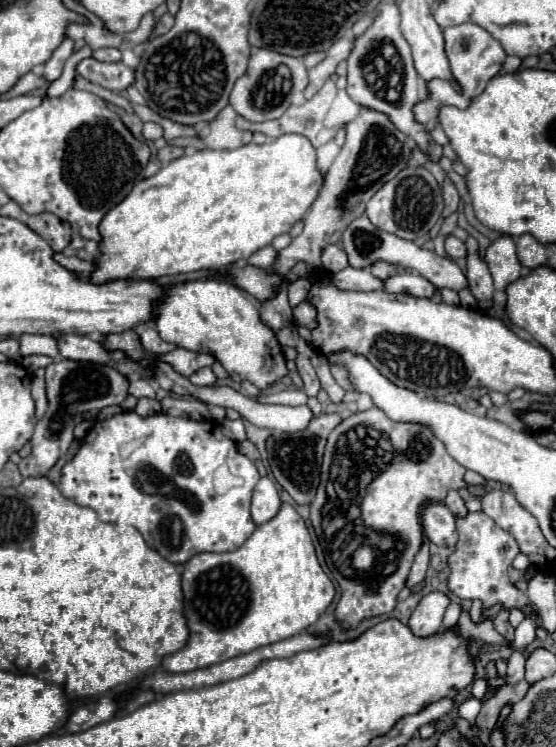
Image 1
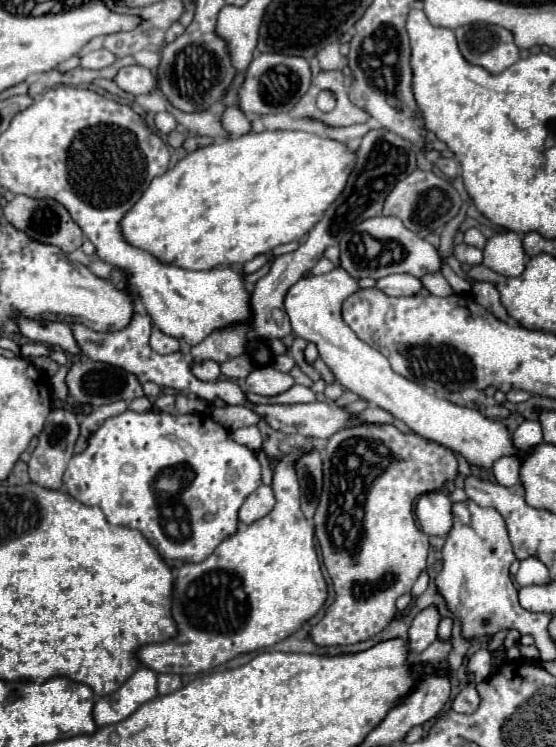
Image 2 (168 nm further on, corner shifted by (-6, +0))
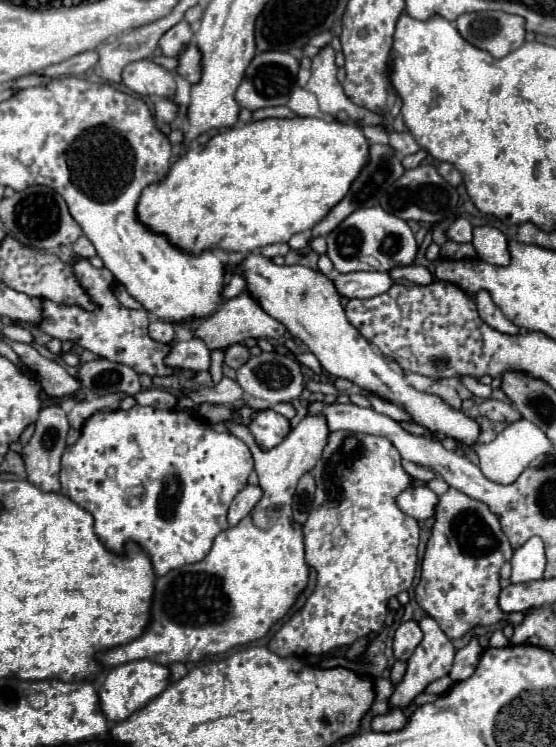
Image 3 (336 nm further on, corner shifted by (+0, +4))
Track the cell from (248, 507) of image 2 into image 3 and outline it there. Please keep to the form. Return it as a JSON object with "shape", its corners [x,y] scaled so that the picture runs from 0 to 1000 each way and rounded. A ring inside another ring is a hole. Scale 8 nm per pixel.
{"shape":[[[444,649],[437,657],[430,657],[412,679],[412,692],[408,692],[412,703],[426,703],[437,692],[444,692],[469,665],[473,665],[473,657],[462,649]]]}

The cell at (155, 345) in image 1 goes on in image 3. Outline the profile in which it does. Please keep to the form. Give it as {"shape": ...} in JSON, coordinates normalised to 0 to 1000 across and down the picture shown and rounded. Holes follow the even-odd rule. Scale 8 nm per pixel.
{"shape":[[[275,427],[268,432],[268,451],[275,456],[286,456],[286,459],[308,459],[315,454],[315,443],[311,443],[311,435],[300,432],[300,430],[286,430],[286,427]]]}

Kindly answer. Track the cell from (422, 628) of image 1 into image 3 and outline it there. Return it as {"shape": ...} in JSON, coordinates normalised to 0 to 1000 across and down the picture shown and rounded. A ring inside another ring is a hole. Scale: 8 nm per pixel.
{"shape":[[[746,829],[739,831],[728,831],[714,845],[710,845],[710,858],[707,858],[707,871],[710,871],[710,880],[721,882],[721,885],[732,885],[746,866],[757,861],[761,855],[761,845],[754,839],[754,834]]]}

